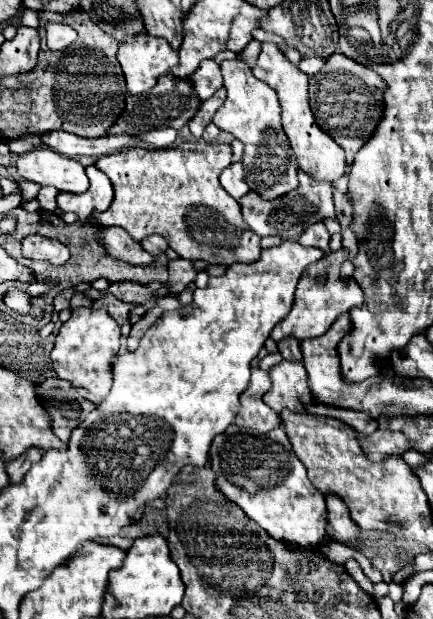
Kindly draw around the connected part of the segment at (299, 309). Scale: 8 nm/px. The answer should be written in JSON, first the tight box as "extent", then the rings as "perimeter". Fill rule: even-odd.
{"extent":[270,250,362,342],"perimeter":[[[338,250],[338,252],[330,252],[320,264],[322,268],[316,270],[318,274],[308,274],[300,280],[298,290],[296,290],[296,300],[294,306],[290,310],[290,314],[280,320],[274,330],[270,332],[270,336],[280,342],[286,336],[296,336],[298,340],[306,340],[306,338],[316,338],[322,336],[324,332],[328,332],[328,328],[334,324],[334,320],[342,314],[342,312],[350,312],[352,308],[362,304],[362,290],[360,286],[352,280],[352,278],[342,278],[340,276],[340,266],[344,264],[344,260],[348,258],[348,250]]]}

